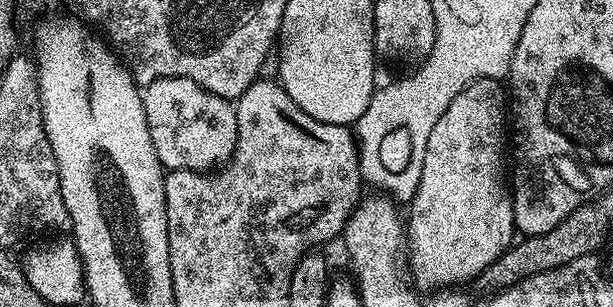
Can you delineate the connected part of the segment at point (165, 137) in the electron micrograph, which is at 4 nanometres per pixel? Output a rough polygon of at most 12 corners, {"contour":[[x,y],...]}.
{"contour":[[194,79],[143,86],[165,170],[232,158],[236,107]]}

